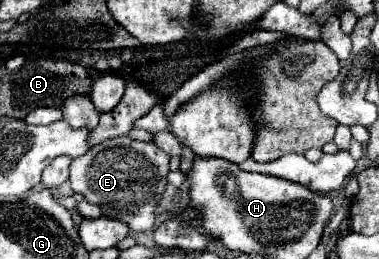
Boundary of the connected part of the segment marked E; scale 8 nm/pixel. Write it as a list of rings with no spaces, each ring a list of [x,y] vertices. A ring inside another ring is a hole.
[[[120,135],[94,145],[84,157],[74,159],[70,165],[70,183],[74,193],[84,195],[86,201],[98,205],[106,217],[126,223],[132,231],[148,231],[154,227],[154,207],[162,199],[168,183],[168,163],[168,153],[154,143]]]

